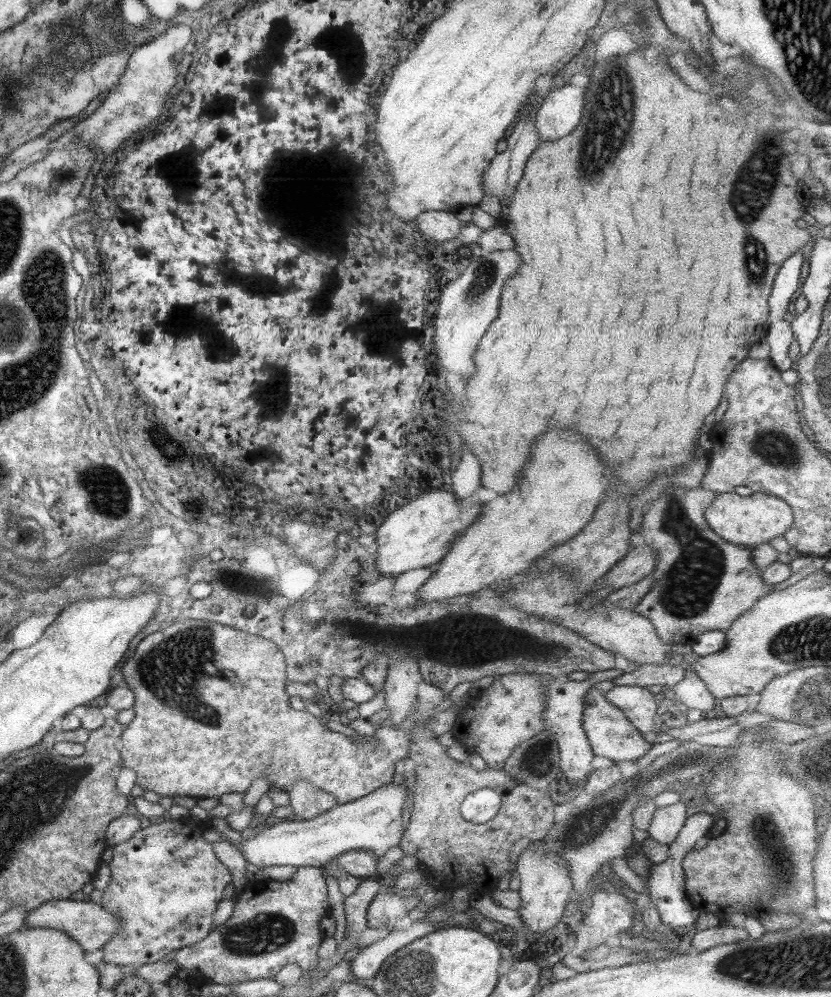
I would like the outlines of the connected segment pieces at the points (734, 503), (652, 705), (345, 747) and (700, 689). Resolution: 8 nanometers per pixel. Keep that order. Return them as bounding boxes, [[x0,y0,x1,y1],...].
[[704,492,792,548],[603,685,658,735],[118,620,411,805],[671,670,717,714]]

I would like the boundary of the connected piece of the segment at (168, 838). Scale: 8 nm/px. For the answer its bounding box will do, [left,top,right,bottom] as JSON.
[100,814,230,968]

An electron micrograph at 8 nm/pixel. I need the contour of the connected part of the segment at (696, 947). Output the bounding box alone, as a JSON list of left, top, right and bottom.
[691,925,748,952]

